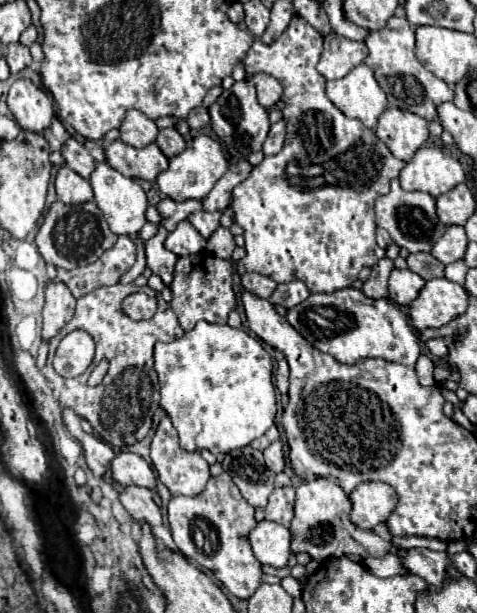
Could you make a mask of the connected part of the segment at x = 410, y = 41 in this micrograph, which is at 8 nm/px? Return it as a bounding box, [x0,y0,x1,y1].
[364,16,454,122]

